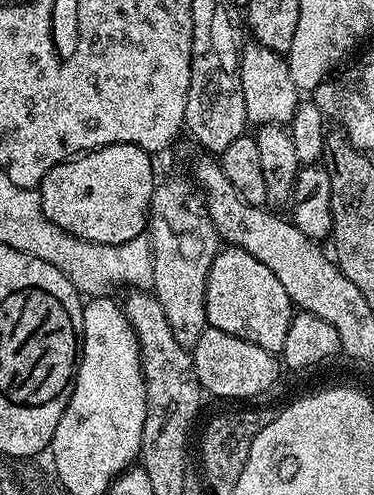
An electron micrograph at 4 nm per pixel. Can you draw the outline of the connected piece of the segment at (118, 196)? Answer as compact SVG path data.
M118 143L108 147L100 147L97 151L89 151L74 159L67 159L45 173L39 182L38 193L41 197L40 211L45 218L53 221L65 233L76 235L90 243L105 245L121 245L125 241L133 241L133 237L144 234L149 227L151 198L157 186L155 167L151 164L152 156L137 145Z

